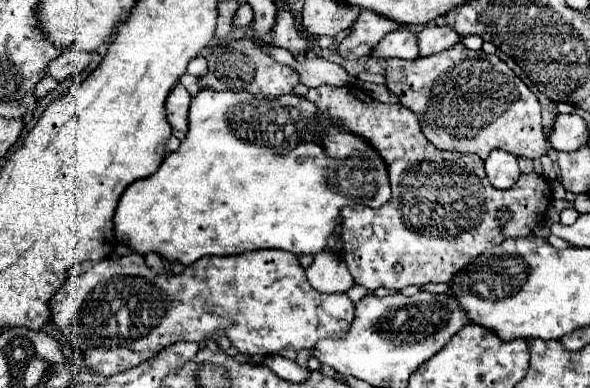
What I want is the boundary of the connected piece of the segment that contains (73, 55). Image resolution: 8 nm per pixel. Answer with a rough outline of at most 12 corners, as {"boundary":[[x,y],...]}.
{"boundary":[[69,49],[49,63],[47,75],[63,81],[85,71],[91,53]]}

